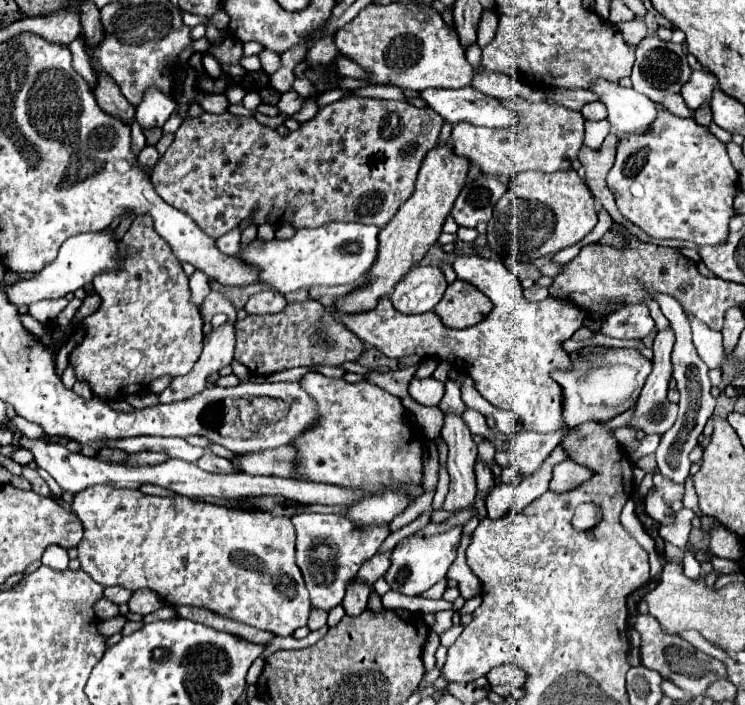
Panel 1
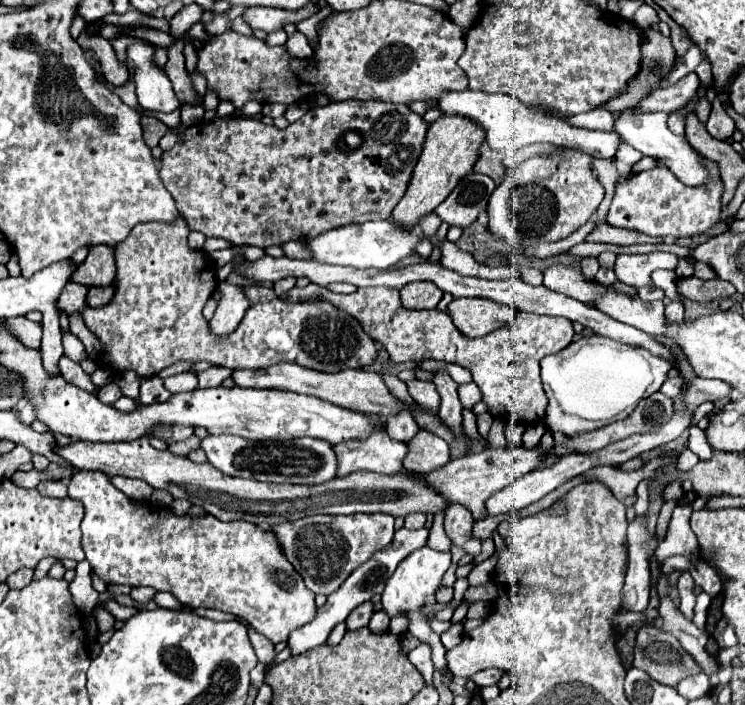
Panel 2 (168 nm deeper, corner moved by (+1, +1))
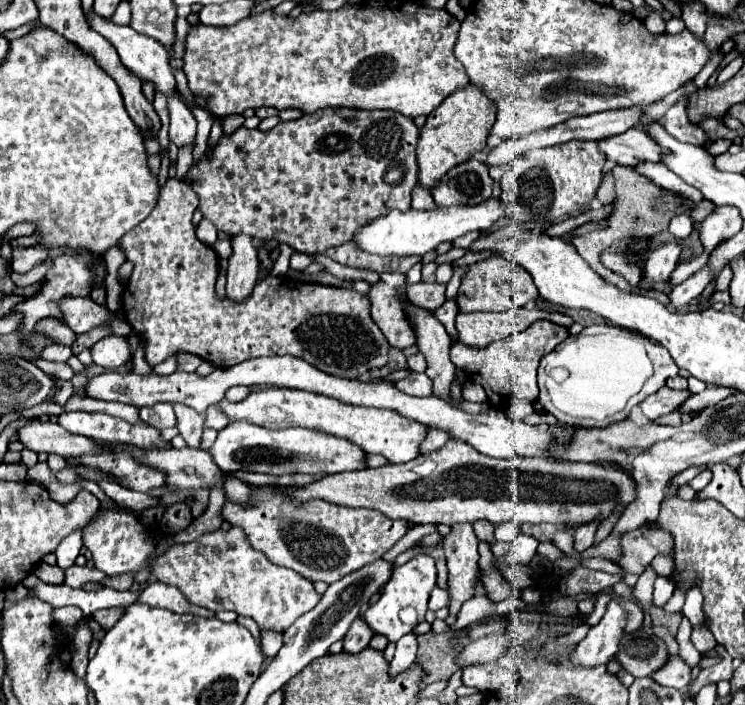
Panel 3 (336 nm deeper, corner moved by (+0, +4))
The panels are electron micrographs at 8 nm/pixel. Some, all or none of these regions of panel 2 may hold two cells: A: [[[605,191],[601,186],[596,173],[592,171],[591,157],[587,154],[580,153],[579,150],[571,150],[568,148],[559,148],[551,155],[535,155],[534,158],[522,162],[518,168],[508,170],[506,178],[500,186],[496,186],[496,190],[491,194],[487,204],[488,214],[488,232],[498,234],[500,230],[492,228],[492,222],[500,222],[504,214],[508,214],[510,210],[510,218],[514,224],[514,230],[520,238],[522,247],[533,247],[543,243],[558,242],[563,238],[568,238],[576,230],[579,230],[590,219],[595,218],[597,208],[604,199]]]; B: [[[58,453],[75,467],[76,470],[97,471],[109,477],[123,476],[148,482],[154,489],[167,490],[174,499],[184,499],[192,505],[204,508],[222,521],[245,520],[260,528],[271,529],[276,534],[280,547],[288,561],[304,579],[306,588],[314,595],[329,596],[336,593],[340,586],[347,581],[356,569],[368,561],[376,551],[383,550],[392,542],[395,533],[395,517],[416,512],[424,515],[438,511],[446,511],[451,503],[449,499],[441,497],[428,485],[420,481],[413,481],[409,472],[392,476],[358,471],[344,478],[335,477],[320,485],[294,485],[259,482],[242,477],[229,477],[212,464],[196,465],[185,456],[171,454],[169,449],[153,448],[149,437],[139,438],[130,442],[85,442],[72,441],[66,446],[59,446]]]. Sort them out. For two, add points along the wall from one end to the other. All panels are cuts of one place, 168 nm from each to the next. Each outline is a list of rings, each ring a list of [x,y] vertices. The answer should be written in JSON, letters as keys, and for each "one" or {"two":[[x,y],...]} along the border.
{"A":"one","B":{"two":[[394,517],[385,512],[312,514],[279,523],[270,528]]}}

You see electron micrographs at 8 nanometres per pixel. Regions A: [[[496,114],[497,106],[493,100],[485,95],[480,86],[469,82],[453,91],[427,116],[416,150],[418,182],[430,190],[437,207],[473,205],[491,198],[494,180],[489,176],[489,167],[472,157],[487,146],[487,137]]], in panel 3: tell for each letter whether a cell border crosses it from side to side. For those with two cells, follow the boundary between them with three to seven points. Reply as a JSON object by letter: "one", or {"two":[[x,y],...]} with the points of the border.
{"A":{"two":[[471,158],[449,168],[437,180],[437,183],[431,190]]}}

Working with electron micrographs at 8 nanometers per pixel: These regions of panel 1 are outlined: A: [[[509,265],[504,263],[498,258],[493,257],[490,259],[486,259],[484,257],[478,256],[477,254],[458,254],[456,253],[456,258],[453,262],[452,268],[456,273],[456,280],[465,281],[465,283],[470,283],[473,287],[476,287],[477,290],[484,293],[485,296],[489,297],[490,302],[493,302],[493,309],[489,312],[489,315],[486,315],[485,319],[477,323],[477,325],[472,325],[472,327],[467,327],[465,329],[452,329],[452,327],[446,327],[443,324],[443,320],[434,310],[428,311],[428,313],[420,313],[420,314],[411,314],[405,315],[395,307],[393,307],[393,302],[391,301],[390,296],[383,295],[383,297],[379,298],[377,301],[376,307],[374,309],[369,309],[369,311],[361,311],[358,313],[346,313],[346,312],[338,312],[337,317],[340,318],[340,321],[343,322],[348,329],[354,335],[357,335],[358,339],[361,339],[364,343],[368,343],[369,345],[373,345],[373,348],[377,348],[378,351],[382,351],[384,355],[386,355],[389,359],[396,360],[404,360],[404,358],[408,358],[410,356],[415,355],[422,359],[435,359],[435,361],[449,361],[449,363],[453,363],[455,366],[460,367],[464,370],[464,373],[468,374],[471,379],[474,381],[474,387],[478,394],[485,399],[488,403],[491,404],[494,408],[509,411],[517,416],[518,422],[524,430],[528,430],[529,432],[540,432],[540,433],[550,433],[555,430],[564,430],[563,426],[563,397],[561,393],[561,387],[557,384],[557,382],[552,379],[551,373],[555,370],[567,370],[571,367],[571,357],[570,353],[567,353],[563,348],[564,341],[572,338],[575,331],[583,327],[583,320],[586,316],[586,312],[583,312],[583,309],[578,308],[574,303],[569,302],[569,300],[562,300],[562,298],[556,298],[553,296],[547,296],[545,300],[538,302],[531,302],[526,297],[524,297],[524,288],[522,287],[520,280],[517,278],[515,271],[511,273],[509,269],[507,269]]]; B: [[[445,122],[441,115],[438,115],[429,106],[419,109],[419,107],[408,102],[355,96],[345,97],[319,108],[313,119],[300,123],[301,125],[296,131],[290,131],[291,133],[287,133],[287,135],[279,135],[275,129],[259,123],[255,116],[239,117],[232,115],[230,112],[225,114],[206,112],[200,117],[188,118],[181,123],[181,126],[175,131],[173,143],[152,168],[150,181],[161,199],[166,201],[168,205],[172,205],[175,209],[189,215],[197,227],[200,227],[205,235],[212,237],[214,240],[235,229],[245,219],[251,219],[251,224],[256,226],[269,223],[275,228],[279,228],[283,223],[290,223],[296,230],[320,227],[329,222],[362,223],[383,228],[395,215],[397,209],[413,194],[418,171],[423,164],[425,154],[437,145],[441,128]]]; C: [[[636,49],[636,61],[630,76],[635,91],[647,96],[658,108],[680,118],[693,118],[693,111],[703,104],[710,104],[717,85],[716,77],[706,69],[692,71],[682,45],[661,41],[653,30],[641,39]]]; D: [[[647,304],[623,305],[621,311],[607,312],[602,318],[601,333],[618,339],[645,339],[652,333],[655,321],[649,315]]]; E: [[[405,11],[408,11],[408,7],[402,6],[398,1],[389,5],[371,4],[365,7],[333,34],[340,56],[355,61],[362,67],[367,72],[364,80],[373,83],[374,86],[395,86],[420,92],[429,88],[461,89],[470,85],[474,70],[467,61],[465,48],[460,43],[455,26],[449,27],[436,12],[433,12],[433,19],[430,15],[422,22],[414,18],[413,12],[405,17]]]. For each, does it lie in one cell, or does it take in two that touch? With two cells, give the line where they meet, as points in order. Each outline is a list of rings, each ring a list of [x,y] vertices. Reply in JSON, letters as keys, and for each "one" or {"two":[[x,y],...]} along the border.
{"A":"one","B":"one","C":{"two":[[692,71],[679,92],[683,97],[684,103],[692,111]]},"D":"one","E":"one"}

